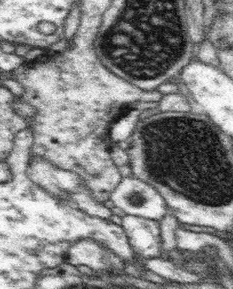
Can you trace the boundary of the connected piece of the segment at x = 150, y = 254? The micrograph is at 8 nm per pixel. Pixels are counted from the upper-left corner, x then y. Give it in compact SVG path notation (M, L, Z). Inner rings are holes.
M132 215L122 216L121 219L121 227L128 237L128 242L132 247L133 254L135 254L132 262L134 266L143 268L142 260L144 260L144 258L158 258L164 256L160 248L161 239L158 220L148 220L147 218L140 218L139 216Z

